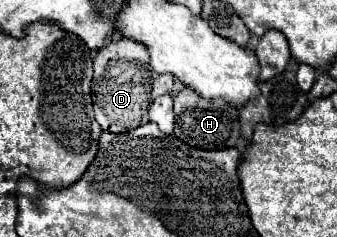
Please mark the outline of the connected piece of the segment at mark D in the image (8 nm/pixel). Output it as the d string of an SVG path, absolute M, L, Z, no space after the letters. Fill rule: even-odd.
M121 38L113 40L107 46L97 50L97 56L93 58L93 108L95 108L95 120L99 126L107 132L129 132L133 128L139 128L147 122L147 110L153 98L159 94L167 94L173 90L173 76L171 74L157 74L147 68L149 64L149 52L147 46L141 43Z

